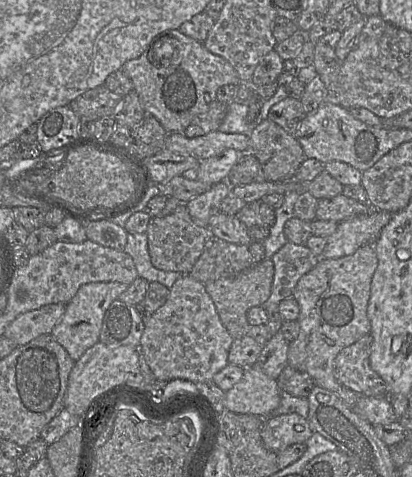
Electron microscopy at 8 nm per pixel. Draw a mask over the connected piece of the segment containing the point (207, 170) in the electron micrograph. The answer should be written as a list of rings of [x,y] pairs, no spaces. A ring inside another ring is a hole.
[[[228,149],[217,156],[202,160],[197,168],[197,180],[208,185],[226,181],[231,169],[243,154],[234,149]]]

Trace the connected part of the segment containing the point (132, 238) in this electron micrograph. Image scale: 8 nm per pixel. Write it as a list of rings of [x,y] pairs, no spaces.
[[[128,233],[127,243],[123,250],[134,261],[138,276],[150,282],[159,282],[171,288],[183,274],[174,271],[163,271],[154,267],[151,262],[146,233]]]

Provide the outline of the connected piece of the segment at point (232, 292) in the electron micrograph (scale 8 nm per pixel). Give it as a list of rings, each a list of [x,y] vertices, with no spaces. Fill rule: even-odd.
[[[265,258],[235,276],[205,283],[206,291],[216,306],[220,320],[234,339],[248,335],[251,325],[247,320],[247,312],[254,306],[263,306],[268,300],[274,272],[272,259]]]

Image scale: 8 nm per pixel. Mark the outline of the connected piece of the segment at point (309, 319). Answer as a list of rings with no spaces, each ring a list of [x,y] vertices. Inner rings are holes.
[[[367,243],[355,253],[340,258],[320,258],[319,262],[303,275],[293,292],[300,306],[299,334],[288,346],[288,365],[307,373],[315,385],[338,395],[353,407],[358,393],[340,384],[334,376],[334,360],[338,353],[371,331],[367,315],[370,288],[378,258],[373,243]]]

